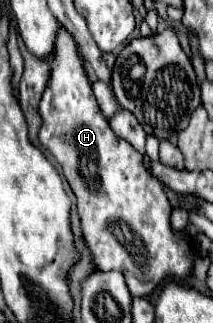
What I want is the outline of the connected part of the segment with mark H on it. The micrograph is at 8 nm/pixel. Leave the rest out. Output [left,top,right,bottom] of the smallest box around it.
[40,28,194,296]

